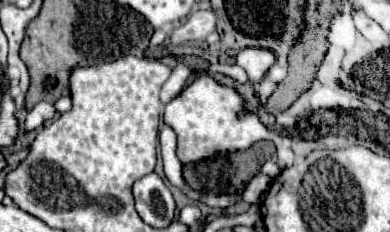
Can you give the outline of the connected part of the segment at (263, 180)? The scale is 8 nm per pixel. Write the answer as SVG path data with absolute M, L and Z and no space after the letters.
M260 172L258 176L254 176L254 178L250 180L248 188L246 188L244 194L242 194L242 200L248 202L248 204L260 204L260 202L266 198L266 194L268 194L270 184L272 184L272 178L268 178L268 176L264 176L264 174Z

